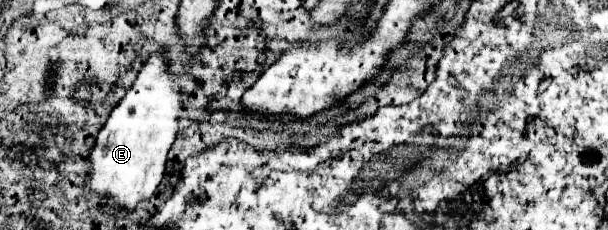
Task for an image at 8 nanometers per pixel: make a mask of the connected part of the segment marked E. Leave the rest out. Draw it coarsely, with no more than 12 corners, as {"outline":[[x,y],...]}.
{"outline":[[151,57],[89,155],[85,185],[137,211],[155,194],[181,95]]}

